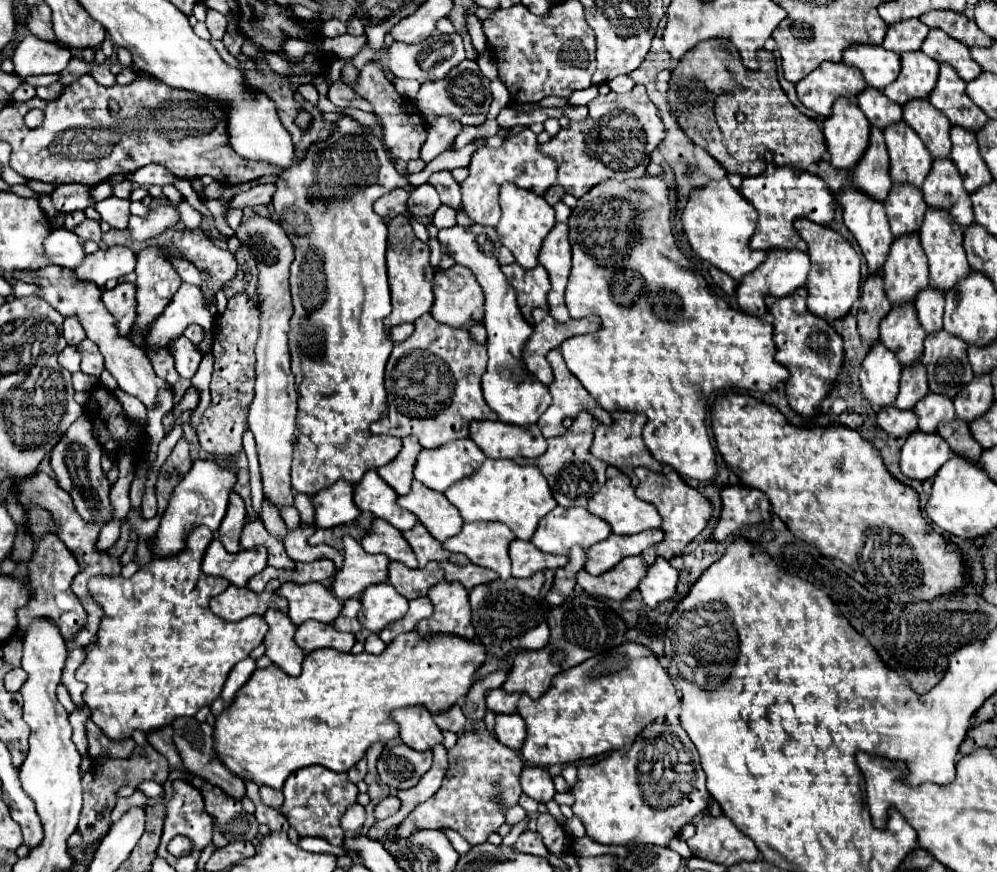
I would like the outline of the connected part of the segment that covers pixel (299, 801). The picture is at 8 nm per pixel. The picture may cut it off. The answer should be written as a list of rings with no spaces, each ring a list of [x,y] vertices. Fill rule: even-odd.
[[[307,766],[305,770],[297,770],[297,774],[289,776],[289,782],[283,786],[285,802],[281,810],[289,818],[289,824],[299,832],[299,836],[317,836],[327,842],[341,846],[343,830],[339,826],[345,810],[357,800],[357,786],[349,782],[347,774],[333,774],[323,766]]]

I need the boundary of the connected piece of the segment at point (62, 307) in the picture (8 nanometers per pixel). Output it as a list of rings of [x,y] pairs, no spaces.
[[[53,264],[43,266],[41,270],[21,272],[21,274],[13,274],[13,276],[39,286],[37,294],[41,298],[45,298],[59,314],[63,314],[63,316],[77,316],[77,320],[83,326],[87,338],[91,342],[95,342],[99,352],[103,354],[105,368],[113,374],[113,378],[117,380],[117,384],[119,384],[119,388],[123,392],[139,398],[147,408],[153,408],[157,404],[157,390],[165,388],[169,384],[155,374],[155,370],[153,370],[145,350],[141,346],[137,346],[135,342],[131,342],[129,334],[117,336],[117,326],[113,322],[113,316],[109,314],[109,310],[105,310],[105,304],[101,302],[101,290],[97,288],[97,284],[93,284],[93,282],[79,282],[73,276],[71,270],[65,270],[65,268],[53,266]]]

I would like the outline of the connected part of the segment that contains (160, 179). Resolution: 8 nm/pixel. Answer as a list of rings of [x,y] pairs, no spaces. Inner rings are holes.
[[[149,164],[133,174],[127,176],[131,182],[135,182],[137,186],[151,186],[151,184],[159,184],[159,186],[165,186],[165,184],[173,184],[175,176],[169,174],[167,168],[163,166],[157,166],[157,164]]]

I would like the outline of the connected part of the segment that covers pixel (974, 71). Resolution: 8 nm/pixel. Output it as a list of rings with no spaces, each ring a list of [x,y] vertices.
[[[929,30],[929,36],[925,38],[921,50],[929,58],[935,58],[935,62],[945,62],[953,66],[965,82],[971,82],[973,78],[977,78],[977,74],[981,74],[981,68],[969,56],[969,48],[955,38],[941,34],[941,30]]]

